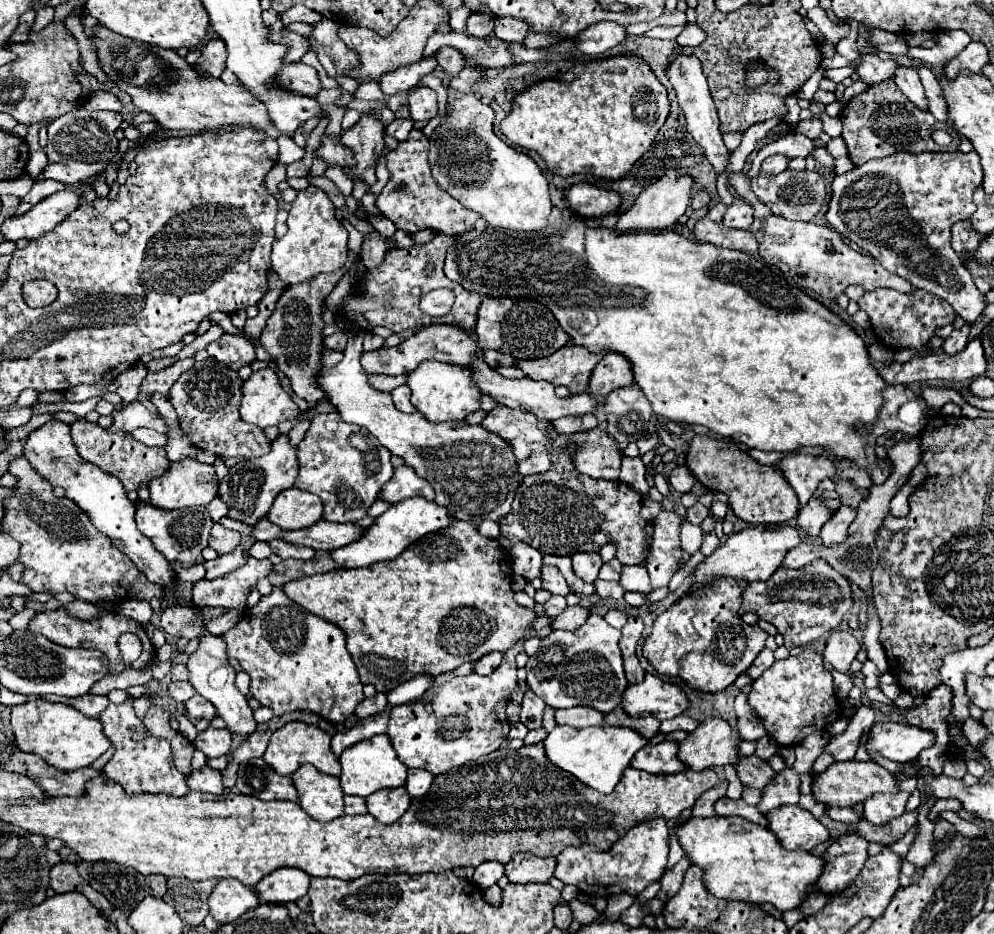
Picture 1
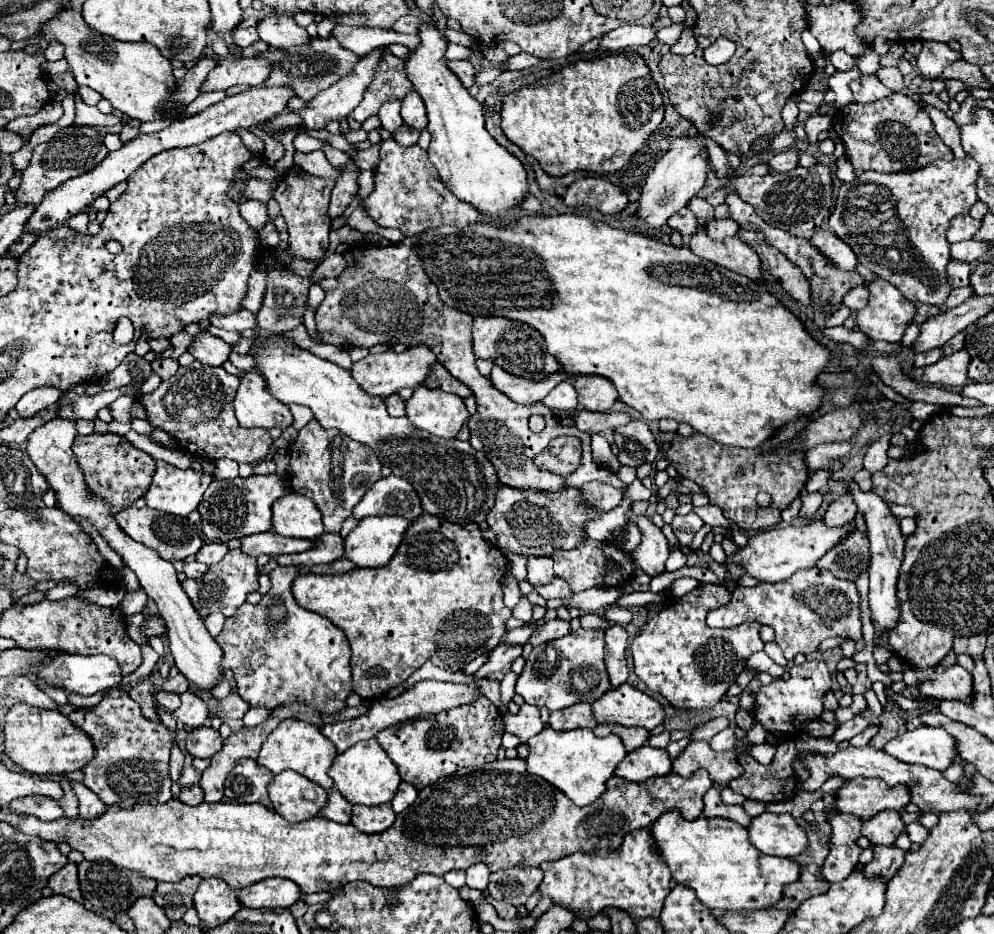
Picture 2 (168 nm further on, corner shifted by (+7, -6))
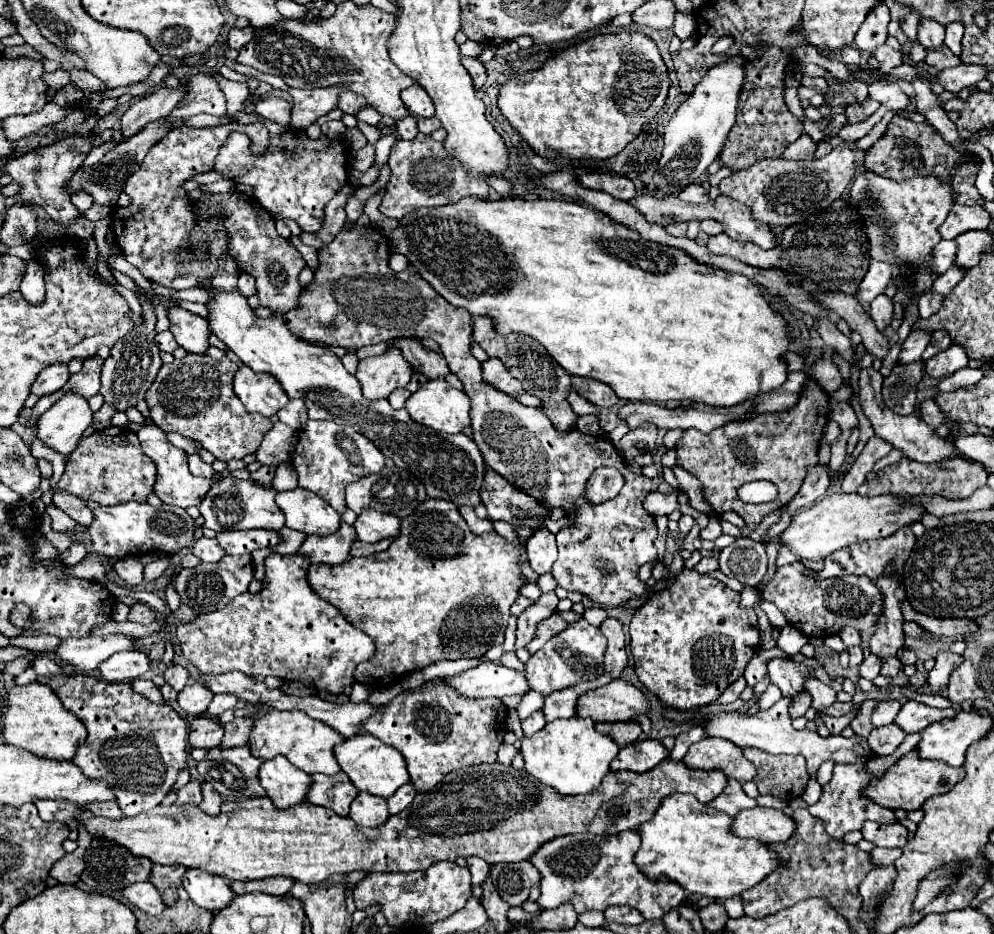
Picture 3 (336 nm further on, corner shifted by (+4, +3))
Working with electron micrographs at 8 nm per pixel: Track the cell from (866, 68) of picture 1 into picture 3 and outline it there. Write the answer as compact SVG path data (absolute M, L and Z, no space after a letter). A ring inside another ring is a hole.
M882 80L882 82L872 82L868 84L868 92L872 100L878 100L882 104L882 112L874 112L874 120L876 124L880 122L880 118L888 112L888 110L900 110L904 106L910 104L910 98L900 90L900 86L896 82L890 80Z

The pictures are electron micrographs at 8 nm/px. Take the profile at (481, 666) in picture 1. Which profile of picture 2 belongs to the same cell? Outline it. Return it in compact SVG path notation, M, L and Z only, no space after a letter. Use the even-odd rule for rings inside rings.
M499 643L491 653L489 653L489 663L485 663L477 673L479 677L487 677L489 673L501 671L503 667L511 665L517 657L521 657L523 653L523 645L507 645L507 643Z

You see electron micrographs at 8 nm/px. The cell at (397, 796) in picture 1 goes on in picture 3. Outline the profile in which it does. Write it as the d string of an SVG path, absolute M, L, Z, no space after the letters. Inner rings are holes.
M360 792L350 806L350 818L360 826L382 826L388 816L388 800L368 792Z

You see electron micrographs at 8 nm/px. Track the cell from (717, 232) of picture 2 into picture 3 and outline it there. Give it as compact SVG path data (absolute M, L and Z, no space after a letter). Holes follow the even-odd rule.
M708 218L708 220L702 220L700 230L704 234L708 234L708 236L716 236L716 234L722 234L724 232L724 226L720 226L720 222L714 222L712 218Z

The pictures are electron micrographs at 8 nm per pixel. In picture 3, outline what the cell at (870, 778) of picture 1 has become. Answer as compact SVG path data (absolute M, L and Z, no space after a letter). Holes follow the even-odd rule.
M912 750L906 756L902 756L894 766L890 766L882 774L882 778L874 778L864 788L864 796L870 798L872 802L884 806L884 808L890 808L890 810L902 808L902 810L910 812L910 810L920 808L928 798L948 792L962 778L964 778L962 768L952 768L952 766L938 762L938 760L922 760L922 758L918 758L916 750Z

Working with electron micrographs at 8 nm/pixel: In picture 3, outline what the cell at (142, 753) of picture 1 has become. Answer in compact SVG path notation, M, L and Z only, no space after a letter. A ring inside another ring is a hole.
M84 674L38 676L48 684L62 704L76 714L88 730L84 746L76 750L74 764L86 778L104 780L112 786L124 816L136 816L156 808L174 786L178 770L186 766L188 726L172 706L158 706L136 692L130 682L104 682Z

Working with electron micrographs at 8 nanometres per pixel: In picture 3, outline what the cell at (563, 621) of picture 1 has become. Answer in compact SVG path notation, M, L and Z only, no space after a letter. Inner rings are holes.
M552 614L552 616L546 618L544 622L540 622L540 626L536 626L536 634L534 634L532 642L526 646L528 652L530 652L530 654L538 652L538 650L548 642L548 638L556 636L556 634L558 634L560 630L564 630L566 626L568 626L568 622L562 620L558 614Z

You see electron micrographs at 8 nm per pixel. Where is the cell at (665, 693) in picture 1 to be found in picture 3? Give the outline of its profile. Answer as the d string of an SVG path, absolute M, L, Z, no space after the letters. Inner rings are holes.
M620 678L582 694L576 710L578 718L592 718L594 722L626 722L648 714L650 700L640 688Z

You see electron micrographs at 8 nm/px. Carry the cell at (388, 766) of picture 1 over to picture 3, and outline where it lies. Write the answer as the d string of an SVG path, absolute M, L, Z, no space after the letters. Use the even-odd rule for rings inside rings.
M358 734L356 738L344 740L342 744L336 746L334 756L336 756L342 772L348 774L350 782L360 792L368 792L368 794L376 794L376 796L390 798L402 784L410 782L404 756L400 756L392 746L380 742L372 734Z

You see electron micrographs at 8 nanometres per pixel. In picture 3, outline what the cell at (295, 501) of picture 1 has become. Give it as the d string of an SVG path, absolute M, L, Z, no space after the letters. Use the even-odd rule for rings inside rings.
M294 488L276 494L276 504L286 516L286 526L304 534L330 536L340 526L340 514L310 490Z

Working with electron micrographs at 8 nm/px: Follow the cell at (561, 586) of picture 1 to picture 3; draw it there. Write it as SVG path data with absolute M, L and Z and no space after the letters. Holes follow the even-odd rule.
M546 528L536 530L528 540L526 540L526 552L528 552L528 560L530 566L536 574L546 574L550 572L552 564L556 562L556 542L554 542L554 534Z

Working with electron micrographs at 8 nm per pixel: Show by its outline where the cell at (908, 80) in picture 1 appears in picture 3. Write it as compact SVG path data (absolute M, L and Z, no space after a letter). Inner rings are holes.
M888 44L878 46L878 50L874 52L874 58L880 62L880 72L890 72L890 70L898 68L904 62L902 54L896 52L894 48L890 48Z

